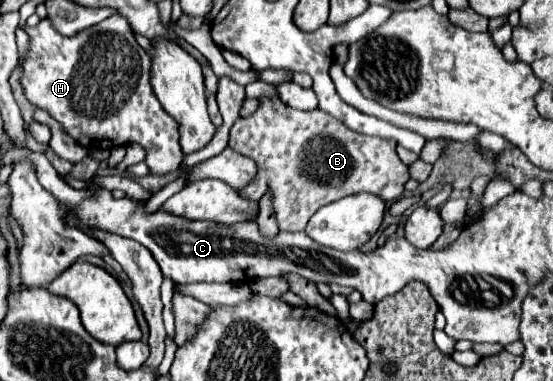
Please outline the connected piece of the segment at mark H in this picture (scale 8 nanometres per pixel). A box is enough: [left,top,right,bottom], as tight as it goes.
[22,16,184,174]

